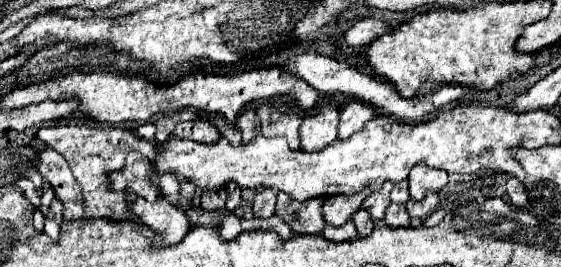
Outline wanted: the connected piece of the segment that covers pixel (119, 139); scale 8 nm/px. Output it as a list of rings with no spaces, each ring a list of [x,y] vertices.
[[[77,125],[47,127],[47,129],[41,129],[41,131],[37,133],[37,137],[39,137],[47,147],[59,151],[59,153],[67,159],[67,163],[69,163],[69,167],[71,167],[75,179],[77,179],[79,185],[81,185],[81,195],[83,195],[83,201],[85,201],[85,217],[87,217],[87,219],[91,219],[91,217],[103,217],[103,219],[135,219],[135,221],[137,221],[137,215],[133,215],[133,211],[129,209],[129,203],[131,203],[137,195],[125,193],[125,191],[119,193],[119,191],[111,189],[111,179],[109,179],[109,175],[111,175],[113,171],[121,171],[121,169],[125,167],[125,157],[127,157],[129,151],[139,151],[139,153],[145,155],[147,159],[155,159],[155,141],[139,139],[135,133],[131,133],[131,131],[125,129],[125,127],[85,127],[85,125],[81,125],[81,127],[77,127]]]

